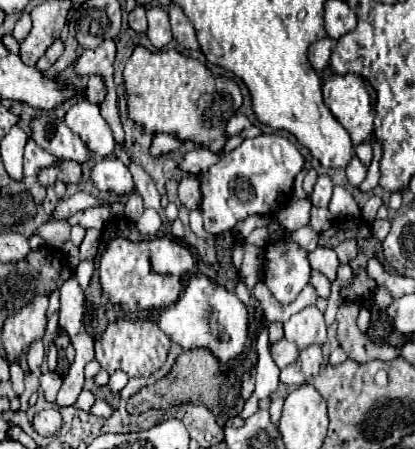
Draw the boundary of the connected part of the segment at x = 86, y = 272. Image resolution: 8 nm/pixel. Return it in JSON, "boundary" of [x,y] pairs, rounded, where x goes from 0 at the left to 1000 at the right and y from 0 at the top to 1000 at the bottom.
{"boundary":[[[224,577],[195,581],[181,601],[181,617],[198,644],[210,630],[210,617],[222,617],[222,608],[227,606],[227,584]]]}

